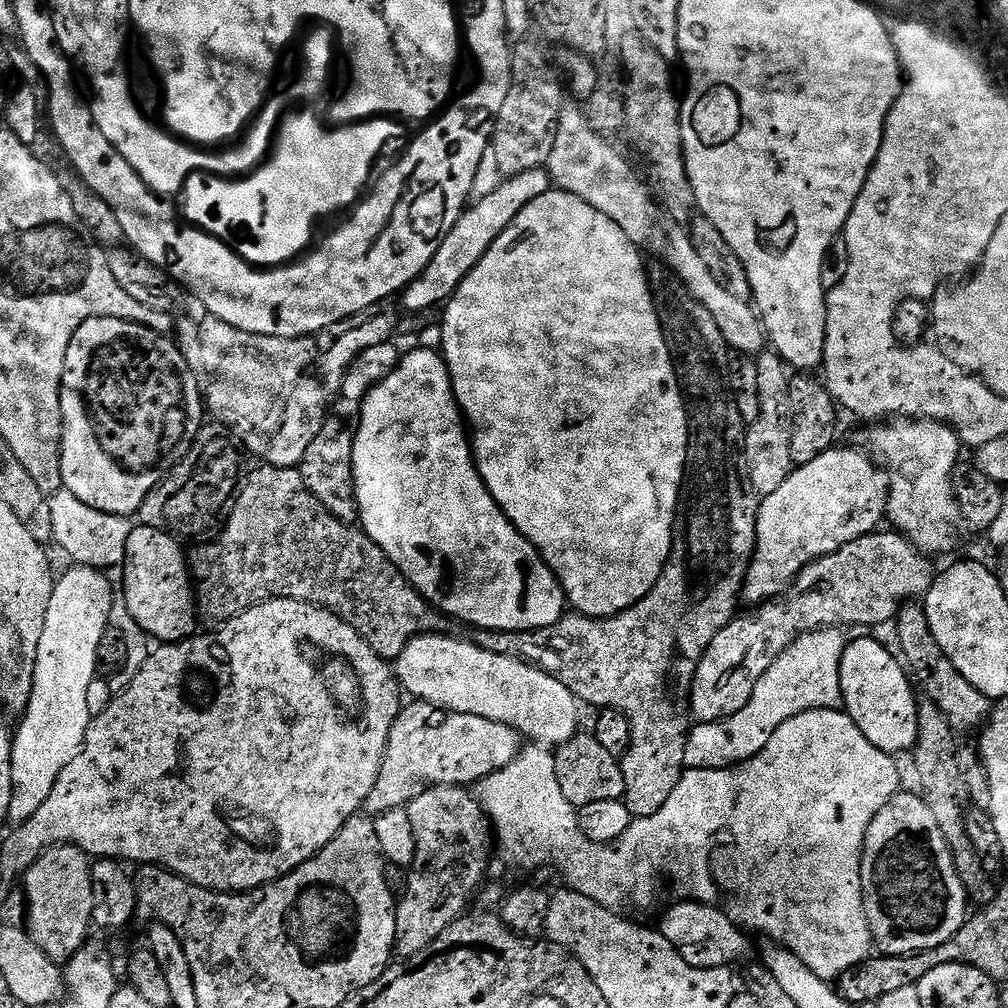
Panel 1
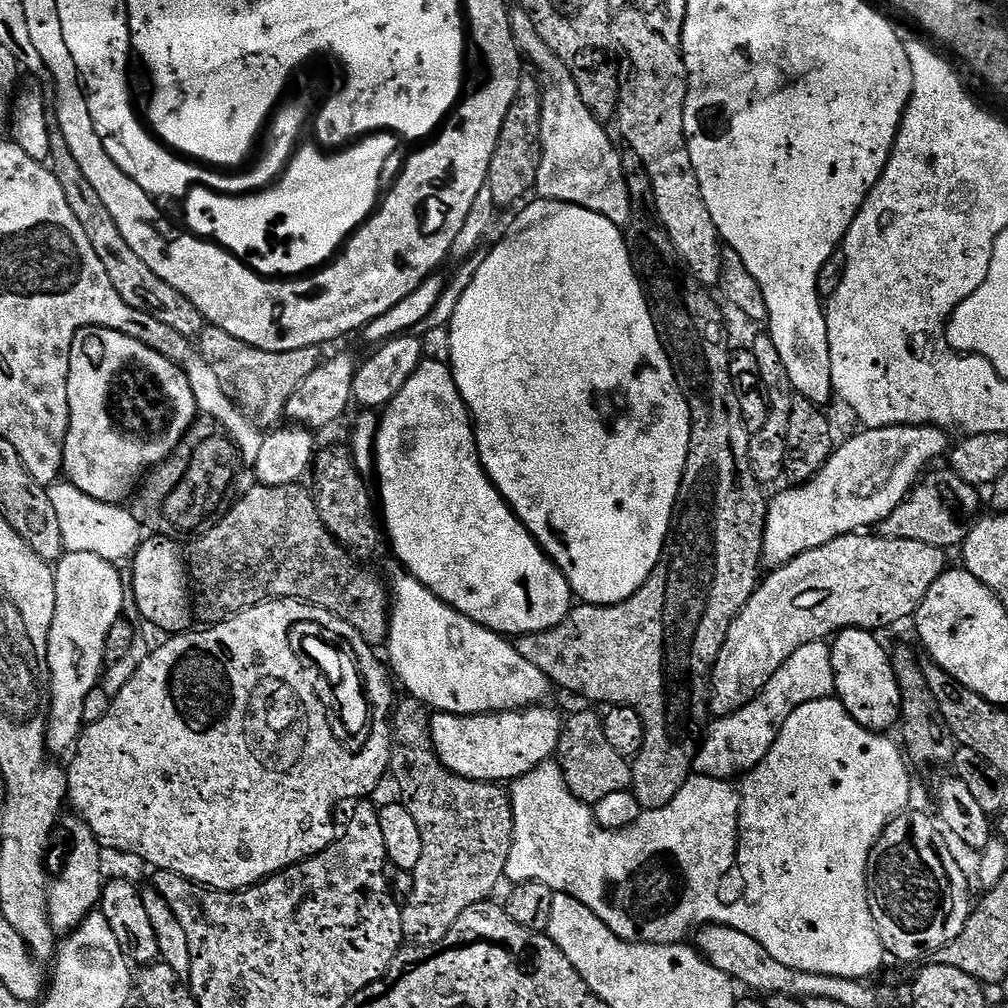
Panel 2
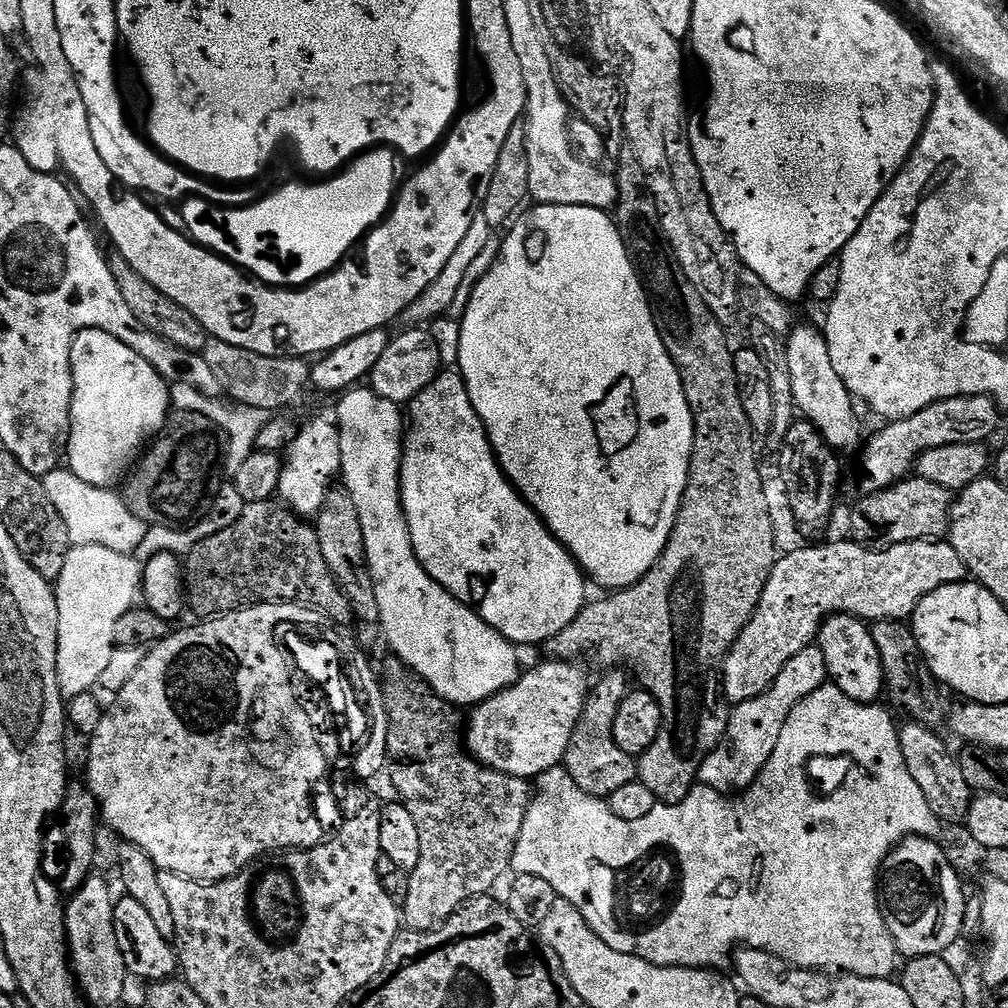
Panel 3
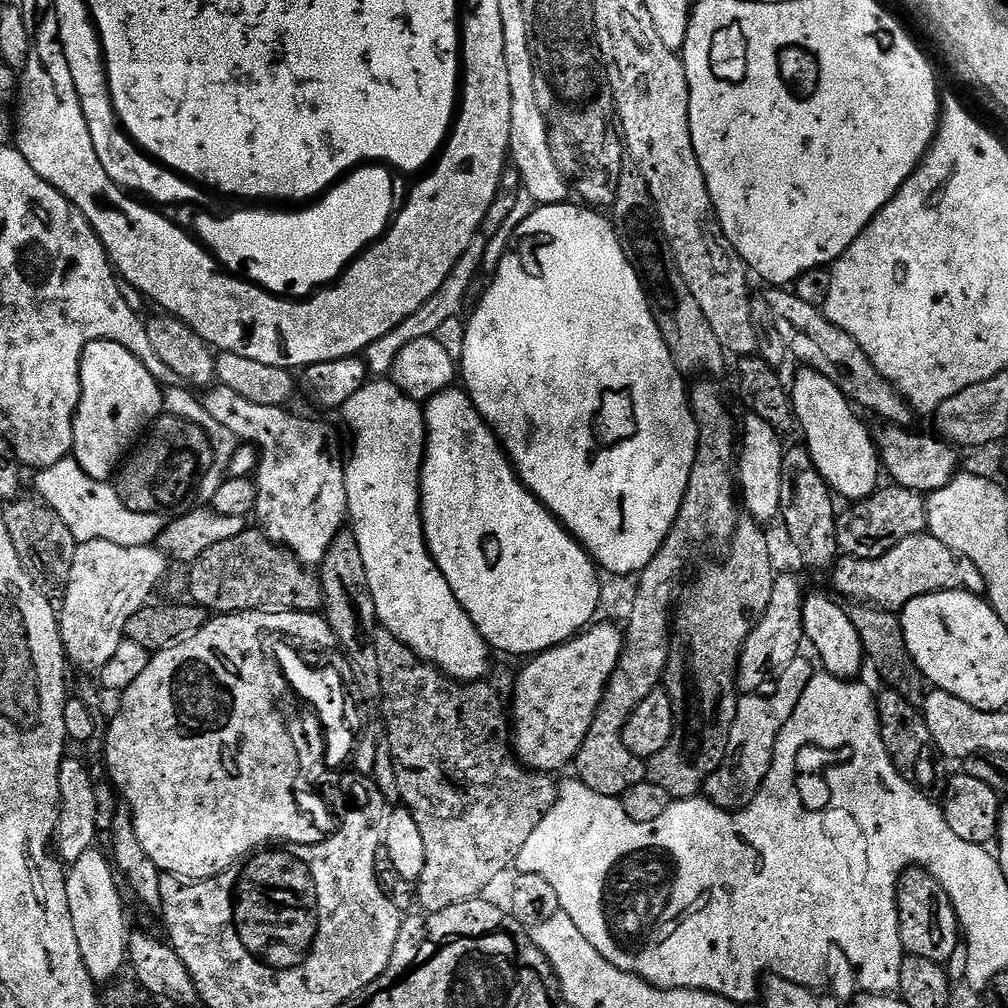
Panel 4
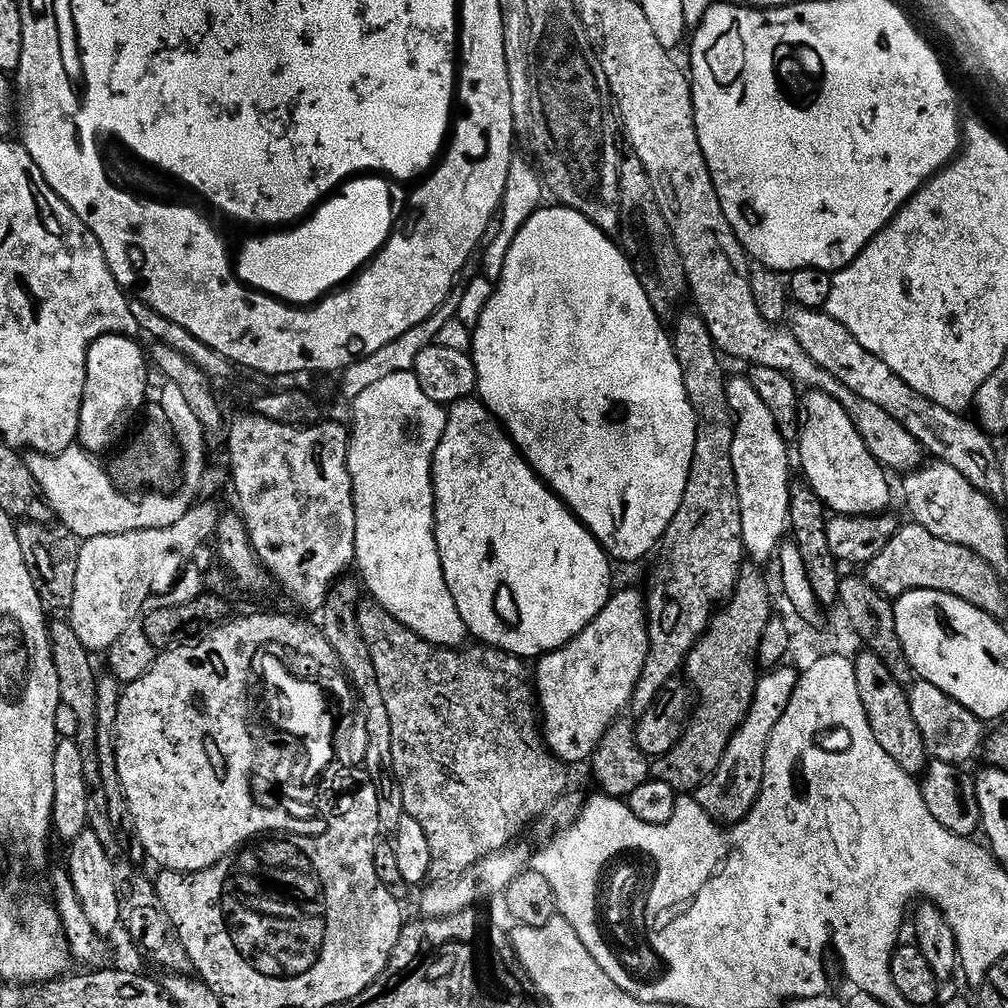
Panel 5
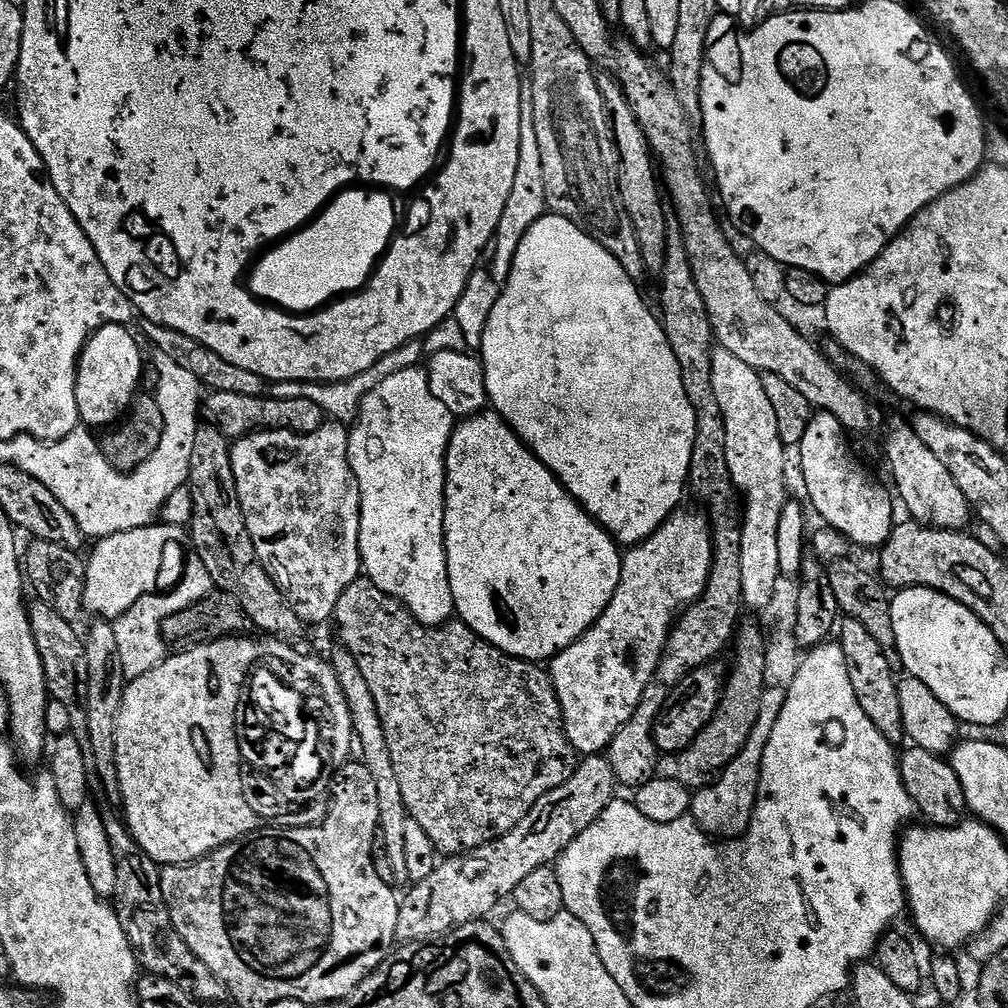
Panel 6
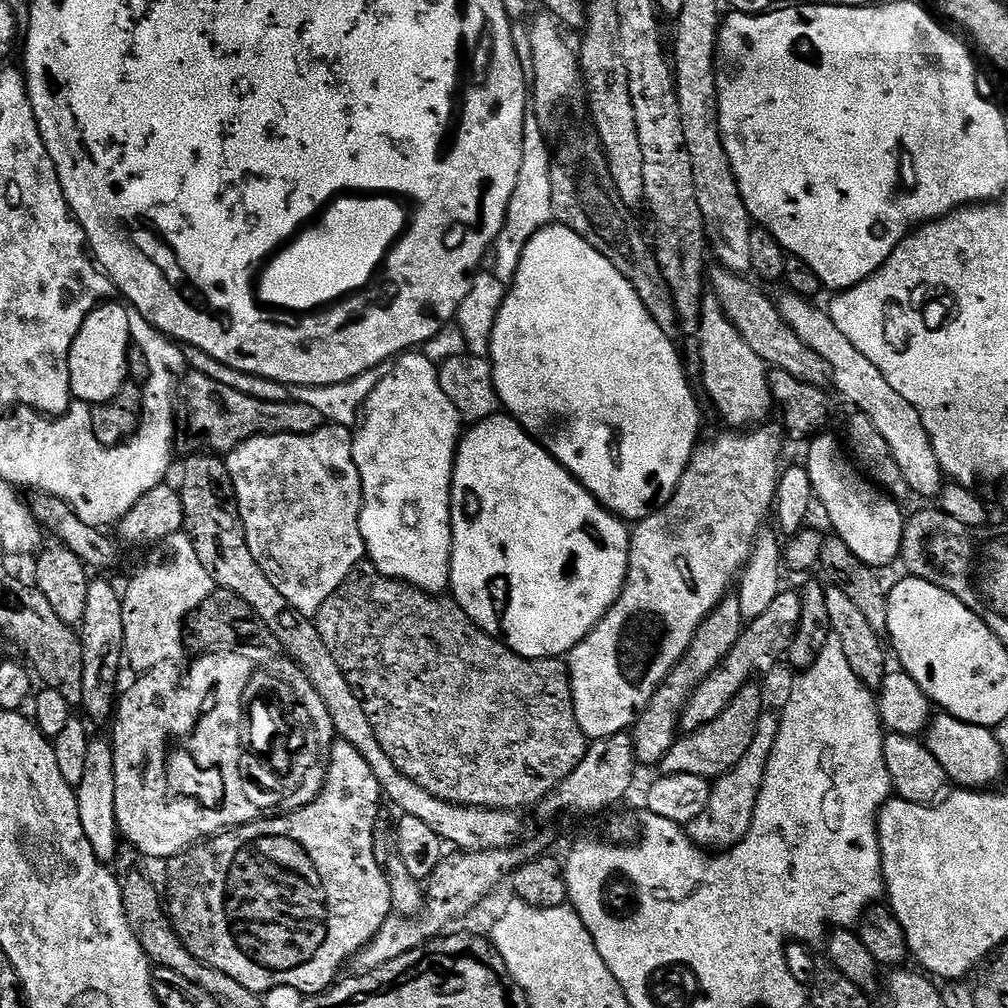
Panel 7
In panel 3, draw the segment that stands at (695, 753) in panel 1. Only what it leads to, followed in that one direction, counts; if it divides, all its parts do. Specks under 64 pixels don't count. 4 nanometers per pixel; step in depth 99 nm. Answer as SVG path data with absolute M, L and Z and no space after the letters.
M813 646L802 650L802 654L794 654L771 688L767 688L758 698L742 702L731 709L724 741L702 762L699 783L715 792L743 793L758 778L766 762L770 762L770 754L774 754L774 746L778 746L778 738L782 738L782 726L786 726L786 718L790 718L790 710L794 710L802 698L823 688L829 680L826 660L820 648Z

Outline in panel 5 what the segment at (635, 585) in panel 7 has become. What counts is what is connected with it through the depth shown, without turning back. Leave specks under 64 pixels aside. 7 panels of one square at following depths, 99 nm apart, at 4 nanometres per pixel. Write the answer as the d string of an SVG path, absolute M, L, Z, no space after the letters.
M628 588L625 592L617 591L608 604L598 614L598 618L594 618L594 622L590 622L586 626L586 630L582 630L573 638L569 644L564 644L558 650L546 652L539 657L534 664L534 691L538 701L539 711L542 713L542 731L544 733L544 742L548 748L556 755L557 758L564 761L569 766L575 766L583 762L591 761L592 755L596 752L596 748L602 742L602 738L606 734L606 730L620 716L625 715L626 709L631 705L632 695L636 689L638 678L642 678L642 670L646 666L646 658L651 652L650 638L648 637L648 609L646 607L646 596L643 591L635 592L634 589Z

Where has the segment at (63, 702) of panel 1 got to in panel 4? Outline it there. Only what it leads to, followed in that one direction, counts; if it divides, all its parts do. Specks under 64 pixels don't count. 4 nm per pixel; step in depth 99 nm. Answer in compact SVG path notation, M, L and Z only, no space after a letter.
M95 540L80 544L74 554L74 564L70 566L68 584L62 593L64 605L59 605L60 637L64 643L64 655L73 665L95 673L106 666L126 638L124 627L138 610L149 603L148 595L156 588L156 583L164 576L170 564L169 557L156 546L114 546L114 542Z

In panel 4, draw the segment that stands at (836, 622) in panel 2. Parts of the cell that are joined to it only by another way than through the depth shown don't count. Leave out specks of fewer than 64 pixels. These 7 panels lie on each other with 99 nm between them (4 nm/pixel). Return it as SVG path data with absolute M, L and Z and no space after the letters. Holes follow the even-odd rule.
M931 534L908 537L888 553L873 560L841 559L835 565L831 576L833 582L836 583L837 590L842 595L849 596L852 602L867 602L877 608L889 610L902 610L914 598L935 592L961 591L977 594L984 592L984 579L978 566L974 566L974 562L970 562L970 558L957 556L955 552L950 550L950 546L942 546L942 542L938 542L938 538L934 538ZM792 574L777 575L772 583L770 606L766 614L754 626L740 651L740 664L736 667L736 683L744 694L756 694L768 679L779 677L780 671L800 655L800 643L805 638L803 632L803 604L805 589L800 589L797 577Z

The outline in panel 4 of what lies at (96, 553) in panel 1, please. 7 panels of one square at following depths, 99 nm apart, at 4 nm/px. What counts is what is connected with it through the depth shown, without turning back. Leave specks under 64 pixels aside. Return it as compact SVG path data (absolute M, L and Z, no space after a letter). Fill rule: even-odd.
M73 471L72 489L67 492L62 485L56 484L48 492L47 503L70 526L70 534L80 544L105 540L114 546L148 546L157 539L165 528L165 521L159 515L151 516L130 510L116 493L115 487L108 486L104 493L83 492L84 484L89 483L86 473ZM162 520L162 521L160 521Z

